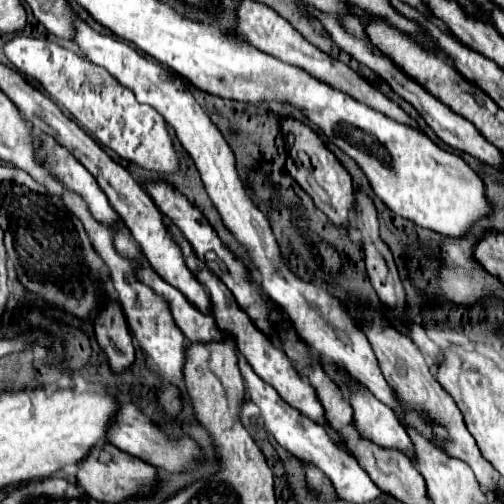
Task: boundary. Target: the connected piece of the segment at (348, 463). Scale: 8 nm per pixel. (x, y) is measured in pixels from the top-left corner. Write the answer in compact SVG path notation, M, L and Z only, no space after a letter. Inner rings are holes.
M236 349L236 355L240 357L240 373L244 377L246 389L250 399L260 407L260 417L264 421L266 431L270 431L274 435L274 439L288 449L294 457L300 457L302 461L310 461L314 465L318 465L328 477L332 477L332 483L336 487L336 493L350 503L368 503L374 501L382 495L382 491L378 489L378 485L368 477L368 473L364 469L360 469L360 463L350 457L348 453L340 451L326 435L322 425L316 425L314 421L310 421L308 417L304 417L300 411L292 409L286 401L280 401L280 395L276 393L276 389L272 389L270 385L264 385L264 381L260 381L260 377L256 377L256 373L252 373L252 367L248 365L248 361L244 361L244 355Z

